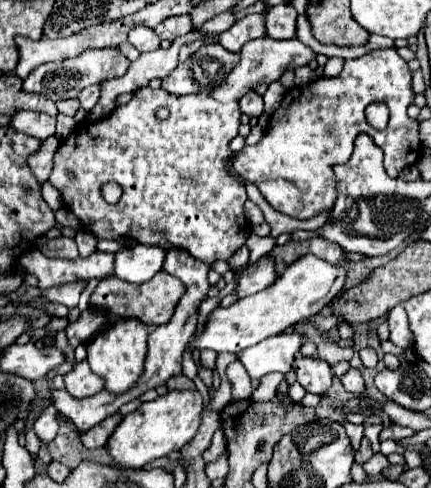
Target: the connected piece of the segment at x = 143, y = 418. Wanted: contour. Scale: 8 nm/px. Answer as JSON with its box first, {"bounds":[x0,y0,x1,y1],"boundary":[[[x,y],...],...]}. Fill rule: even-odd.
{"bounds":[106,389,204,469],"boundary":[[[196,389],[168,391],[166,395],[160,395],[150,403],[142,403],[140,409],[126,415],[122,423],[116,427],[114,435],[110,437],[110,443],[106,445],[106,449],[114,457],[118,467],[142,469],[150,461],[164,457],[172,451],[178,451],[182,445],[186,445],[196,435],[202,423],[200,421],[202,411],[204,411],[204,399],[200,391]]]}

